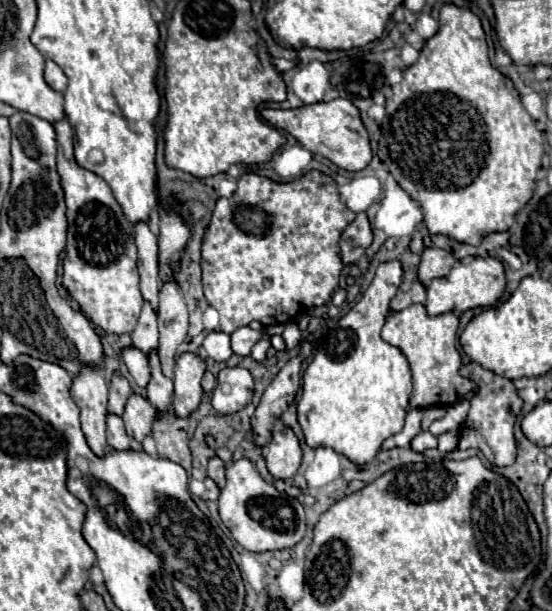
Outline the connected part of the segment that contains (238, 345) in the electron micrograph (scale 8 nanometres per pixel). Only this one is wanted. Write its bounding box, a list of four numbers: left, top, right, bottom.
[231,326,261,356]

